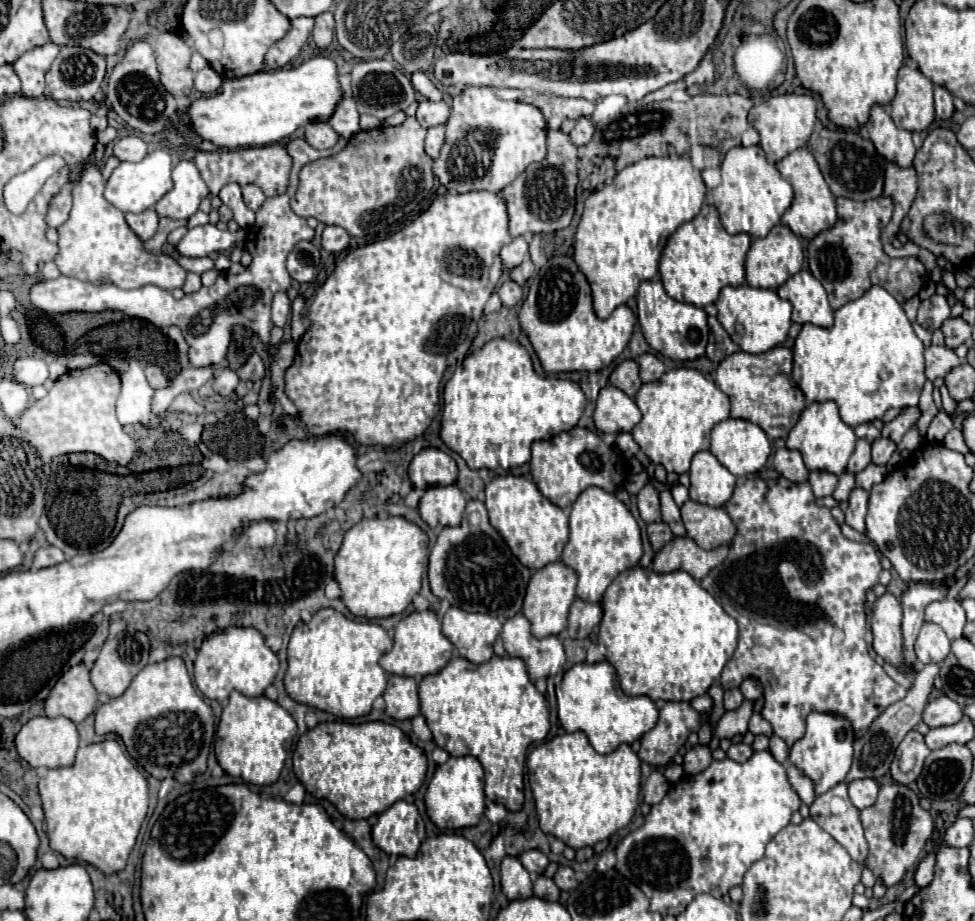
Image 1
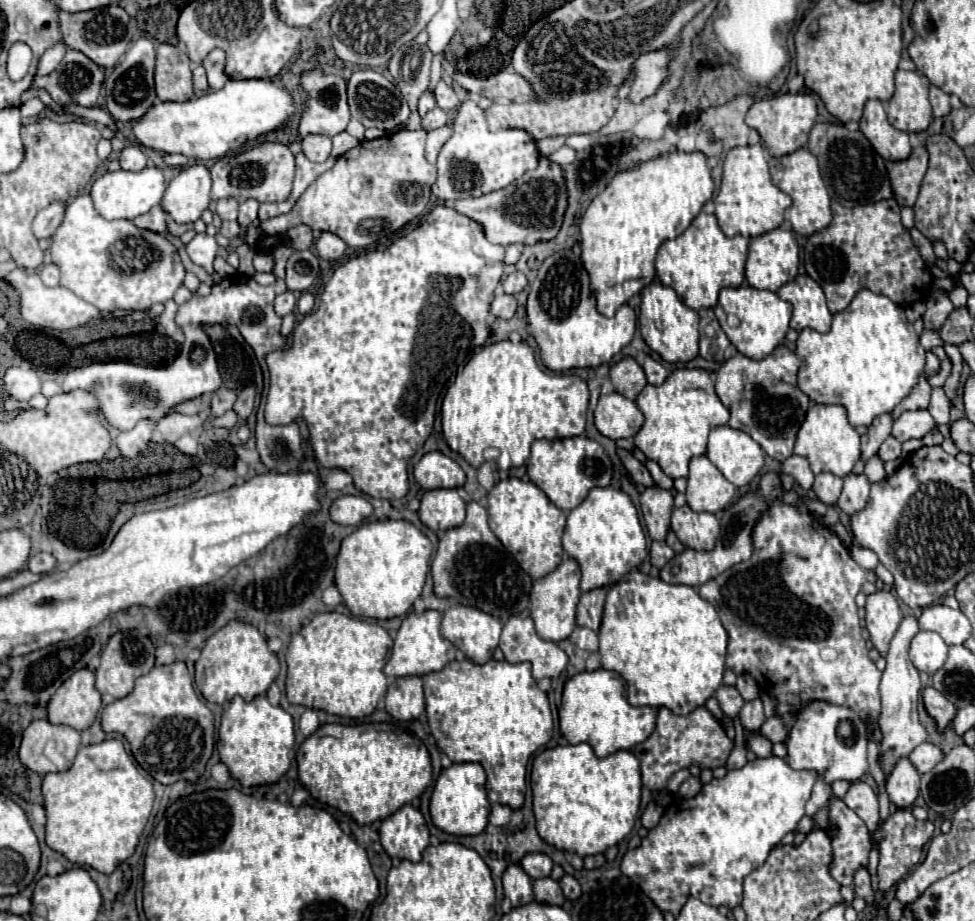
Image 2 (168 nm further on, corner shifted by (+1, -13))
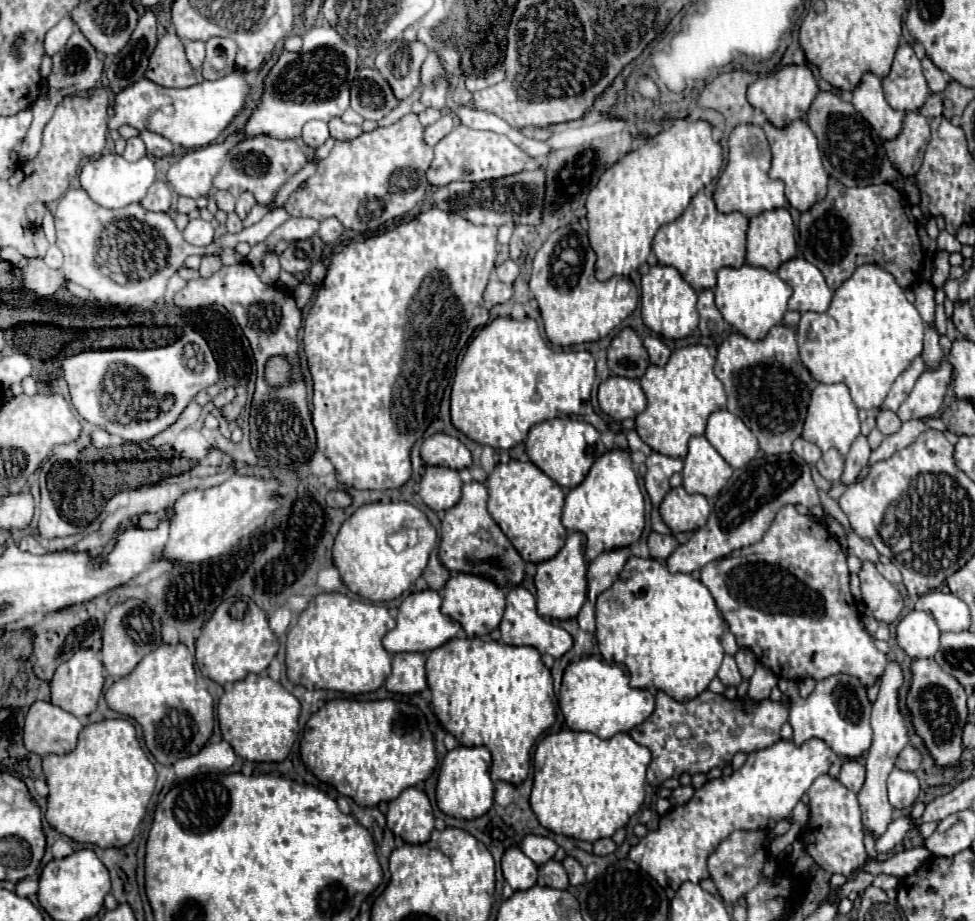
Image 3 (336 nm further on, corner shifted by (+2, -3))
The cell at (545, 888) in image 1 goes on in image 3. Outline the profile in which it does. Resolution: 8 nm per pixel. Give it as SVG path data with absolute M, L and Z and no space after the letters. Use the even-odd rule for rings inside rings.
M548 861L538 867L538 885L542 887L552 887L552 889L566 889L568 887L568 877L562 867L562 863Z

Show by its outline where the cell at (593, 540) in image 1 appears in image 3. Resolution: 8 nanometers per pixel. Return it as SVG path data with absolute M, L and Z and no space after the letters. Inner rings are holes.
M608 451L602 455L588 477L566 495L562 525L570 533L578 531L586 535L586 563L592 563L604 551L624 549L636 543L644 531L644 523L644 497L632 469L632 459L624 451Z

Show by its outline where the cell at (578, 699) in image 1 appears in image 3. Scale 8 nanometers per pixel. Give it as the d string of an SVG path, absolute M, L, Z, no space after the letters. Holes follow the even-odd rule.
M600 655L570 663L560 687L560 711L566 725L572 731L590 731L600 739L610 739L616 733L628 733L644 723L654 711L654 693L648 689L632 689L628 681L630 677L620 665L608 663Z

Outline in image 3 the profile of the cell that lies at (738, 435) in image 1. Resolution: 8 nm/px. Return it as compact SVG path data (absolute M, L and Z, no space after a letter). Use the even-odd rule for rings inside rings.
M726 409L714 411L708 417L706 439L732 469L748 465L758 453L758 439L754 433L742 423L742 419Z

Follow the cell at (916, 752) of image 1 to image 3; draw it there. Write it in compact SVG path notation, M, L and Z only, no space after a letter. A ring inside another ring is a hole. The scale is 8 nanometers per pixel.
M894 769L888 777L888 799L894 809L908 811L920 793L918 777L910 771Z

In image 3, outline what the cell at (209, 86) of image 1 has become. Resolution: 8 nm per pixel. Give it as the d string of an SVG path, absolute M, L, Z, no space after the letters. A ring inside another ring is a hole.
M186 41L184 47L186 47L186 55L188 55L190 65L194 69L200 69L204 63L204 43L202 41Z

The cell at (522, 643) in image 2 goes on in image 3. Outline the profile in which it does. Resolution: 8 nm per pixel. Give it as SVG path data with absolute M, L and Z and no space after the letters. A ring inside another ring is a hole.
M516 587L506 595L506 611L504 611L504 617L500 623L500 633L502 633L502 641L506 645L516 645L516 647L528 645L528 647L538 649L540 655L552 655L554 659L560 659L572 647L570 633L566 633L560 625L556 625L548 619L542 619L536 613L536 599L524 587Z

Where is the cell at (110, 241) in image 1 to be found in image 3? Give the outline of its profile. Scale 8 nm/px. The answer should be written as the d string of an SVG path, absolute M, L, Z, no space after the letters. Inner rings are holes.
M68 189L58 201L54 223L56 245L62 253L62 267L54 271L86 287L102 303L160 301L168 279L184 265L186 257L202 253L202 249L184 241L166 213L146 211L138 203L124 209L104 209L84 189Z

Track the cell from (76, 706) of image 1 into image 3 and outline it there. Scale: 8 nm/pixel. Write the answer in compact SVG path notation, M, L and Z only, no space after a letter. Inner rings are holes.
M82 649L78 653L74 653L72 659L62 663L62 667L58 667L58 671L54 673L54 677L50 681L50 691L52 691L50 703L62 707L64 711L68 711L76 717L86 717L96 709L98 699L102 695L102 689L104 689L102 661L92 649Z

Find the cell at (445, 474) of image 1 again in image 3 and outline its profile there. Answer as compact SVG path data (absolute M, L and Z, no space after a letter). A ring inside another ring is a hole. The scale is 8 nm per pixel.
M436 433L428 437L420 447L420 457L426 465L448 467L448 469L466 469L472 463L470 451L456 437Z

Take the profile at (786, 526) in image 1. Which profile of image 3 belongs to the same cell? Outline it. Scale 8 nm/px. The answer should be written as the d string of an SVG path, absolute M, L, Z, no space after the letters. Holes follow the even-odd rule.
M786 505L778 511L776 519L758 543L702 567L700 581L710 589L722 617L730 625L730 633L736 637L738 647L750 649L758 663L768 667L780 679L800 683L804 677L812 677L822 681L830 675L844 673L856 677L868 689L876 683L888 663L886 655L876 649L874 637L868 635L858 617L854 597L850 595L846 553L830 535L824 521L798 513L794 505Z

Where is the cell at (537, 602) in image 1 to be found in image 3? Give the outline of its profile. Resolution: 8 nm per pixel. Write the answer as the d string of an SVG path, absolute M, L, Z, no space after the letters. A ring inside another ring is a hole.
M570 533L566 539L566 545L558 551L558 555L538 565L534 585L536 585L536 605L538 605L540 617L566 621L578 615L580 607L586 601L586 563L584 563L584 535L582 533Z

